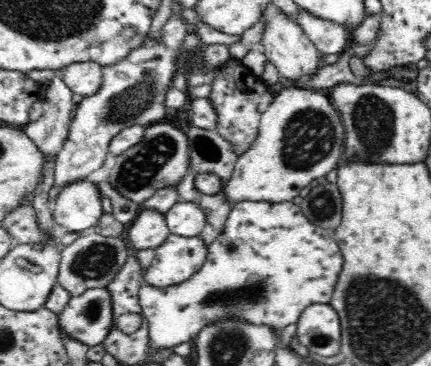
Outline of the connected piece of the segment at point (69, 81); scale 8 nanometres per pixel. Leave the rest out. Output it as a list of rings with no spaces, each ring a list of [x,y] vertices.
[[[74,62],[60,71],[62,80],[74,94],[92,96],[102,82],[102,66],[94,62]]]

